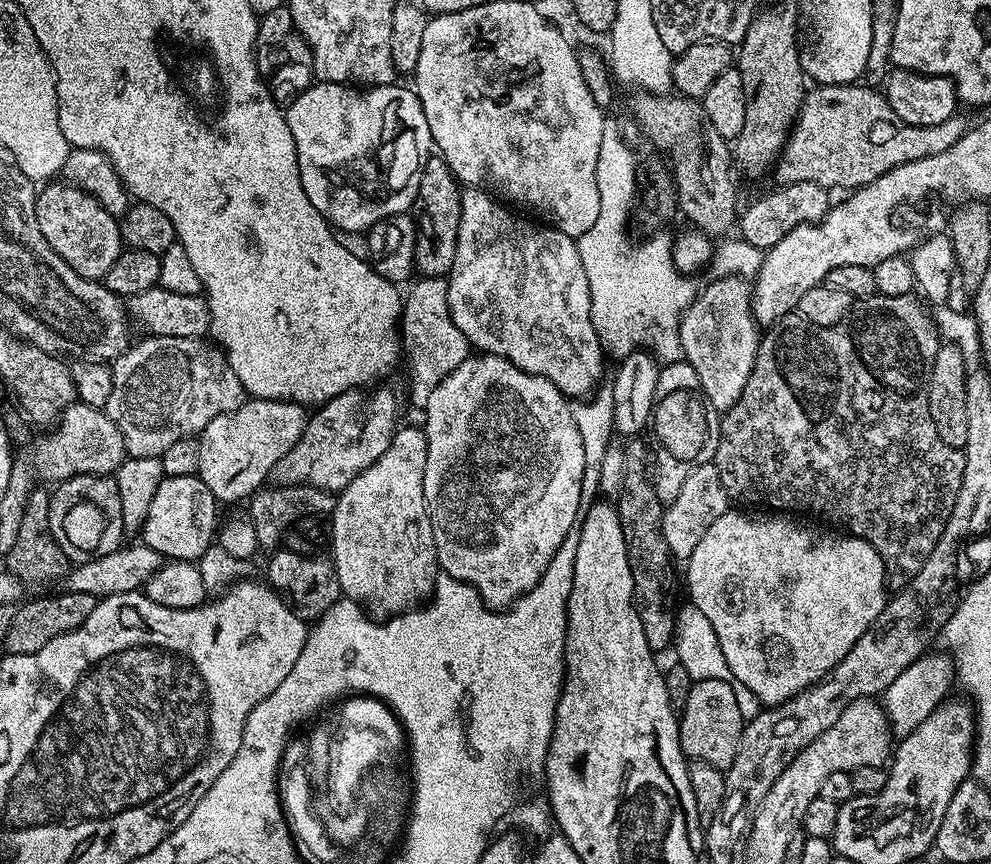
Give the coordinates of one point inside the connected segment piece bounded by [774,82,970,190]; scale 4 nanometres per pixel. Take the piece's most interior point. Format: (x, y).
(845, 136)

